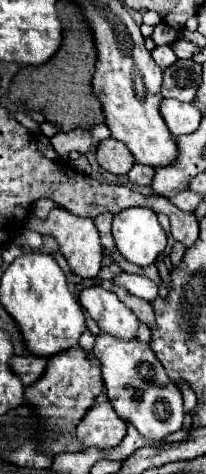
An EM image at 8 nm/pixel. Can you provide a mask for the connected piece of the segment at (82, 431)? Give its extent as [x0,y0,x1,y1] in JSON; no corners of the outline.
[77,401,125,449]

